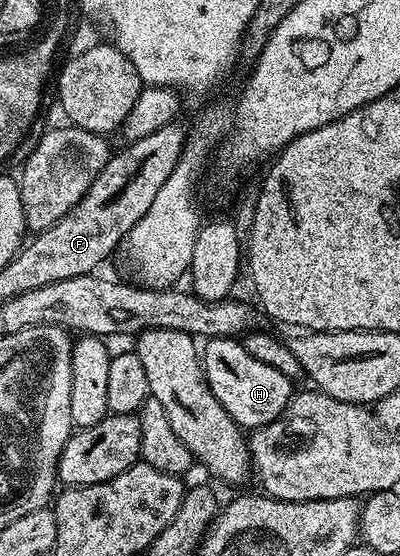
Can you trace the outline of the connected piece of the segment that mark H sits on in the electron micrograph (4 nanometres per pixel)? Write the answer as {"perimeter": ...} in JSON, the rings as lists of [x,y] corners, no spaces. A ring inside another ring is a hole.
{"perimeter":[[[211,337],[205,345],[200,356],[208,387],[212,395],[220,399],[220,407],[224,407],[224,411],[228,411],[228,415],[232,415],[232,419],[243,430],[261,429],[275,421],[290,406],[290,398],[296,392],[295,382],[276,371],[276,367],[268,367],[268,363],[252,359],[241,340],[233,337]]]}

